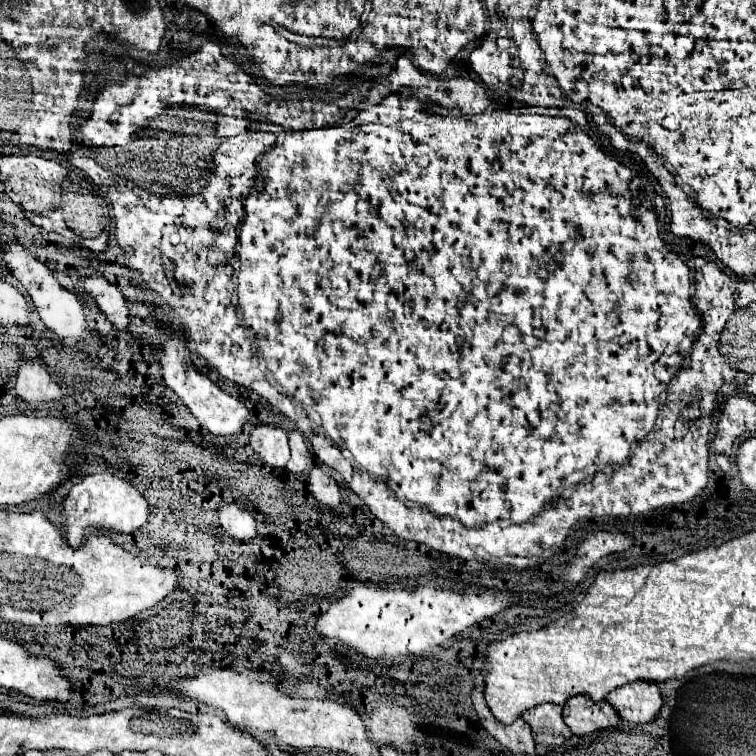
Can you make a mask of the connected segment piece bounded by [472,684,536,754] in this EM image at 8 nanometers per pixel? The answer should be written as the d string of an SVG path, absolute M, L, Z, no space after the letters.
M482 684L472 688L472 702L474 702L474 708L476 708L478 716L480 716L482 726L484 726L502 746L506 746L506 748L512 750L512 752L536 754L530 726L528 726L522 718L516 718L516 722L512 722L510 726L500 724L500 720L494 718L494 714L492 714L492 712L488 710L488 706L486 706L484 692L482 692Z

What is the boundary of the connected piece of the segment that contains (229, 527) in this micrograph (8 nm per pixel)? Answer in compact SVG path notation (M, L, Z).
M220 504L220 524L226 534L238 540L256 538L256 520L250 512L238 508L236 504Z

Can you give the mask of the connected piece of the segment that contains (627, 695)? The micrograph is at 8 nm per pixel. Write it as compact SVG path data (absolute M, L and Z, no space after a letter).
M632 682L612 690L606 698L618 716L632 724L644 724L656 718L662 708L662 698L654 682Z

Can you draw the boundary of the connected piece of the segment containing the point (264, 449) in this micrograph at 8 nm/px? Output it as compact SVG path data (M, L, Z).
M256 422L256 426L250 430L250 446L272 468L284 468L290 458L286 430L274 426L274 424Z

